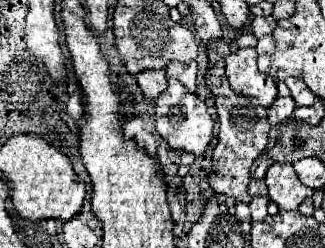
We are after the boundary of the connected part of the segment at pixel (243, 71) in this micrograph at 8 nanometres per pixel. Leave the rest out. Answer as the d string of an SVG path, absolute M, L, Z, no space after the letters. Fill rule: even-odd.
M239 48L235 54L229 54L225 58L225 76L237 94L255 96L265 108L277 98L275 80L257 70L255 48Z

